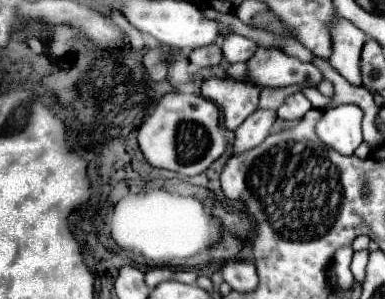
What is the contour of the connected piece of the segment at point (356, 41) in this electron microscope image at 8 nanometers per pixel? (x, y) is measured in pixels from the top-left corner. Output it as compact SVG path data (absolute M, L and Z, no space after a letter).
M335 19L331 25L333 35L333 55L329 63L355 87L361 87L361 75L359 75L359 59L363 51L363 43L367 41L367 35L359 31L353 23L347 19Z

